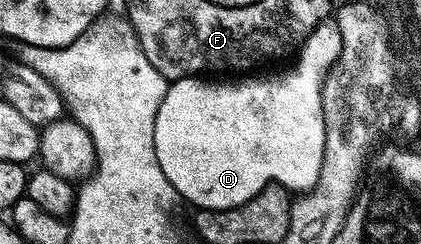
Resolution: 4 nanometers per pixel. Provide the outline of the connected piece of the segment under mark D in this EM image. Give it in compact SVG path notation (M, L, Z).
M329 19L323 21L321 25L313 31L313 33L308 36L304 44L300 46L298 50L298 56L295 58L296 66L293 69L288 69L285 73L276 73L273 77L256 77L253 81L240 81L244 79L228 79L232 81L208 81L212 79L205 79L203 76L197 75L195 77L178 77L175 78L169 84L166 95L162 99L162 107L158 107L158 115L154 119L154 151L158 155L158 167L162 167L162 175L166 175L166 179L172 184L173 189L176 190L177 194L181 198L188 200L190 204L197 205L197 210L203 211L205 209L229 209L230 207L238 207L242 203L246 203L250 199L254 199L254 195L261 193L267 185L273 183L284 186L285 189L289 191L295 191L295 189L300 189L296 191L307 191L312 189L314 183L318 181L318 171L322 171L322 155L324 154L324 116L322 115L322 87L324 86L324 77L328 73L329 69L332 68L332 64L336 62L338 55L342 49L342 35L340 34L340 29L336 25L335 20Z

